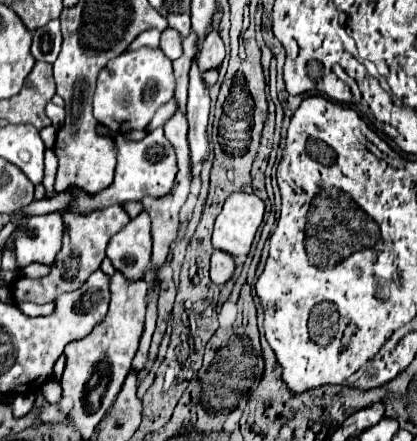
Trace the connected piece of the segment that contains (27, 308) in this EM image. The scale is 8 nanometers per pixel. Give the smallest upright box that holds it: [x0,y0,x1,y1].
[18,302,54,317]

